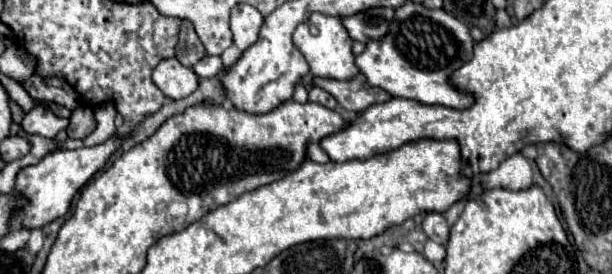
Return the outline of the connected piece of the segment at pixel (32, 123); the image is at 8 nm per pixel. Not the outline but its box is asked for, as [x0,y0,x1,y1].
[22,104,69,138]

